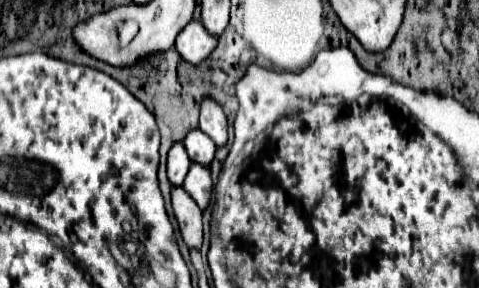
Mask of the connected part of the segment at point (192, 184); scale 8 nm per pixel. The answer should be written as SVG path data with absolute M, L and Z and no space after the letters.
M191 166L185 182L183 182L183 188L185 192L197 202L197 206L201 210L205 210L211 202L211 174L209 170L203 170L203 166Z

